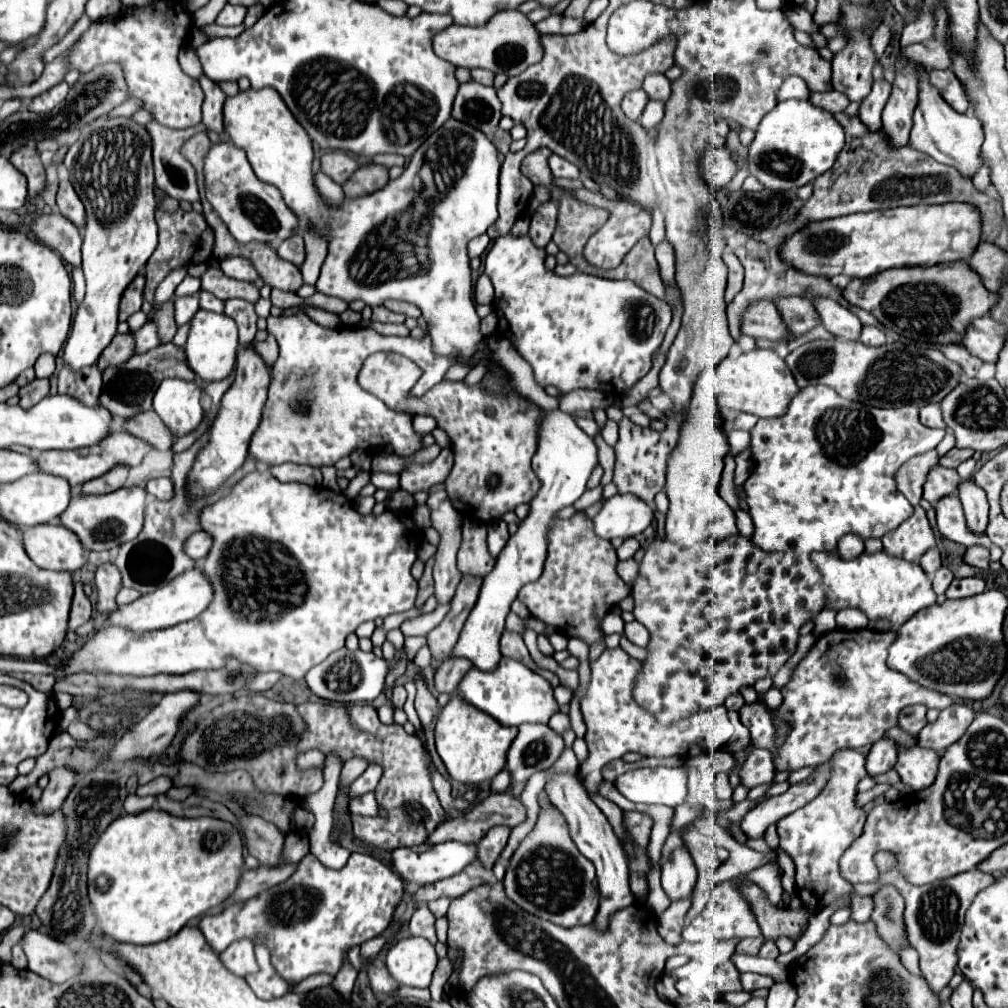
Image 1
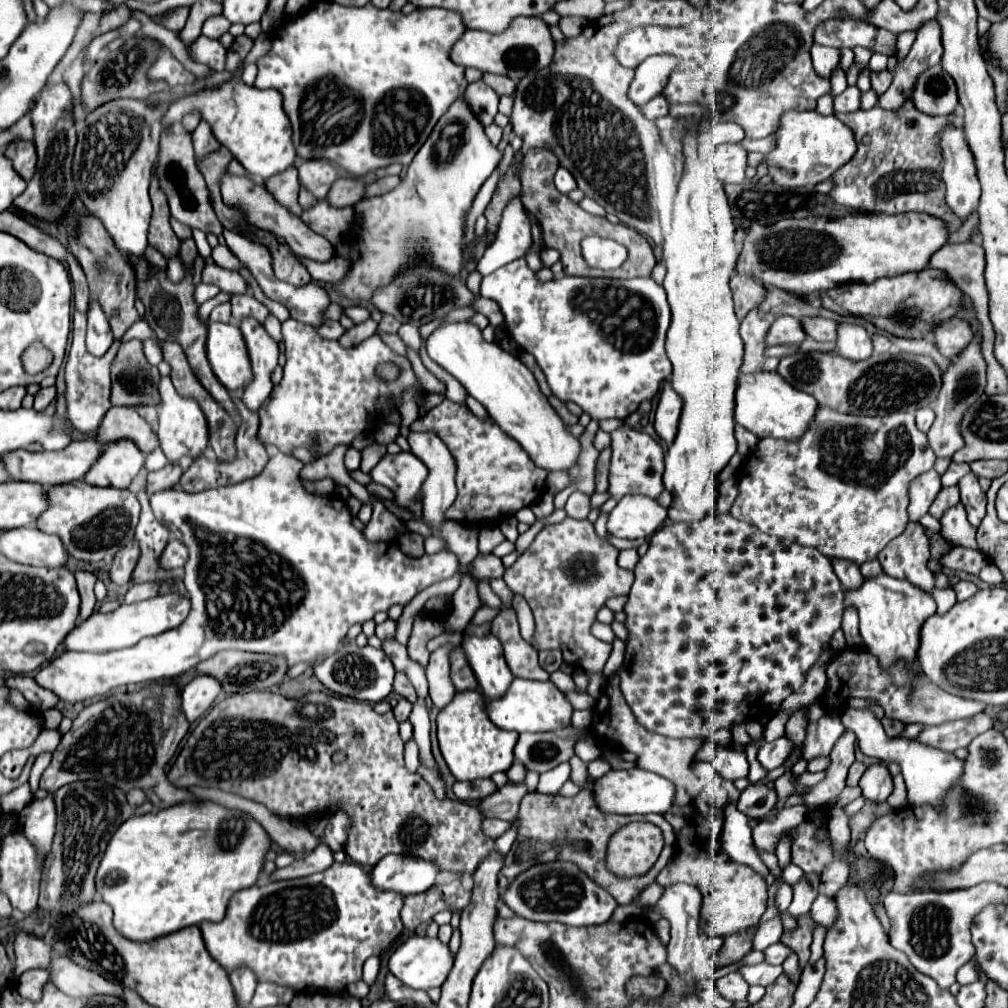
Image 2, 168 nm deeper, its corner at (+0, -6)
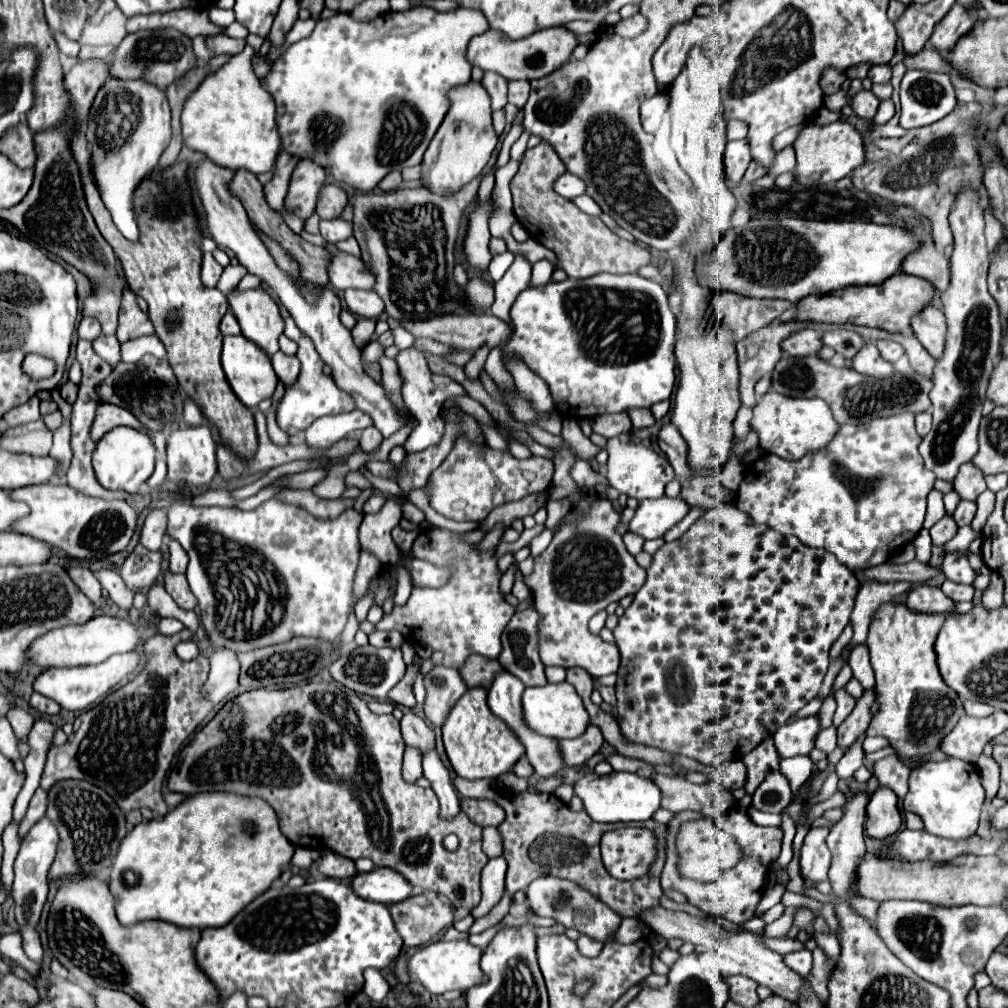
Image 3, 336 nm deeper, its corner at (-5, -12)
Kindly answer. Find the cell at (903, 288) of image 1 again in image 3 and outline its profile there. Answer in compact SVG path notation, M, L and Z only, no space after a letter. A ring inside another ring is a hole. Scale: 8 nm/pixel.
M894 274L890 280L878 286L848 286L838 292L830 292L826 296L806 296L800 300L798 316L800 322L826 322L826 324L858 324L858 326L872 326L882 328L886 332L906 332L910 330L910 322L914 316L922 312L922 308L932 304L934 298L934 284L928 280L920 280L918 276L910 274Z

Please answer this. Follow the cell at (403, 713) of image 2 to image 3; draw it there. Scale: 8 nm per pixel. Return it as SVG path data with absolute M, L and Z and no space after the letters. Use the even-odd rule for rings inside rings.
M406 712L404 718L400 720L400 724L402 724L402 738L408 746L416 746L422 752L426 752L426 748L434 746L432 728L414 712Z

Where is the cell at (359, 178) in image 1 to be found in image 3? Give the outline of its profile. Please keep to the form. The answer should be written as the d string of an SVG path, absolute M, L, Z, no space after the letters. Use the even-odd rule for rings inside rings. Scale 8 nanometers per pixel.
M326 184L326 188L322 188L320 198L318 198L318 216L320 218L338 218L342 214L342 210L348 204L348 194L334 184Z

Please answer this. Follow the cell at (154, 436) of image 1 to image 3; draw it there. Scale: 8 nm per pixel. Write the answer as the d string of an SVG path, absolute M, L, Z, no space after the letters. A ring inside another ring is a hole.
M102 404L102 408L98 408L98 416L94 420L94 428L90 430L90 438L94 442L98 442L106 432L110 432L116 426L130 426L130 428L142 430L142 424L126 408L112 406L112 404Z

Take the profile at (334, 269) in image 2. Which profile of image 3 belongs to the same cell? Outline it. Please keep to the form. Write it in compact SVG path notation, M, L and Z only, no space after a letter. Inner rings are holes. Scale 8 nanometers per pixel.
M346 290L346 304L352 314L362 318L378 318L384 312L382 300L372 290Z

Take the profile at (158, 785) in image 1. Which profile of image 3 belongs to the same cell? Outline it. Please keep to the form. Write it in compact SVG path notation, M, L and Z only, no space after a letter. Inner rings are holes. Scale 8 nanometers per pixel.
M312 682L286 690L260 688L226 702L186 744L180 752L178 768L168 778L168 788L190 796L198 792L234 792L262 798L276 810L280 830L292 844L318 850L326 846L350 860L370 858L376 868L394 868L410 884L446 896L454 908L474 908L482 896L480 874L488 862L482 850L482 826L474 824L464 812L454 818L442 818L438 796L434 796L432 788L420 788L402 778L404 746L400 722L392 714L372 714L356 692L342 688L338 682ZM450 832L460 838L456 852L446 852L442 846L442 838Z

